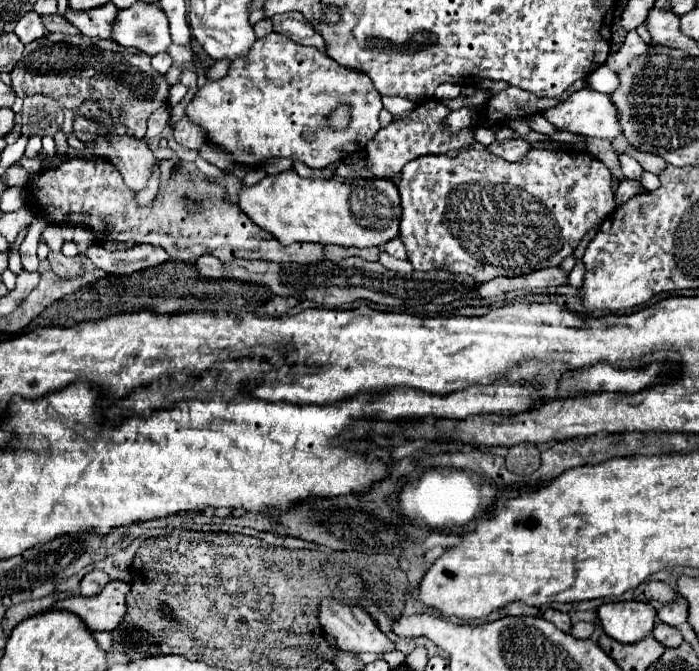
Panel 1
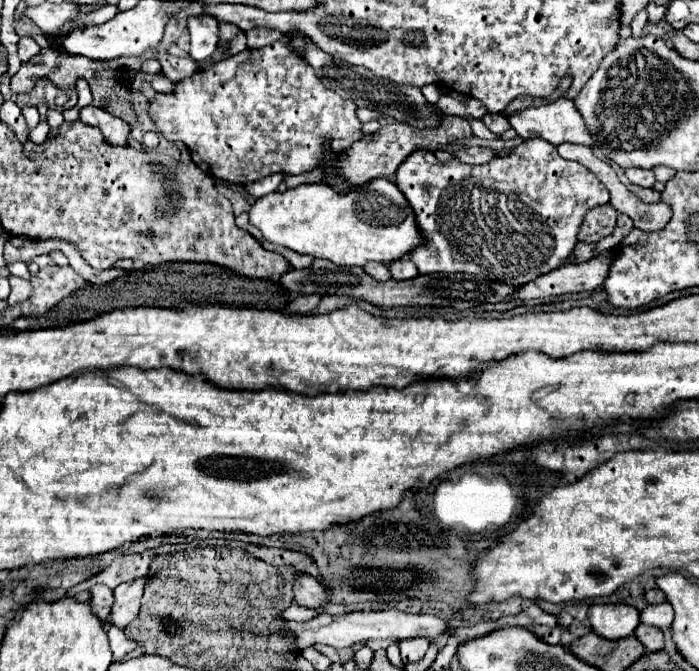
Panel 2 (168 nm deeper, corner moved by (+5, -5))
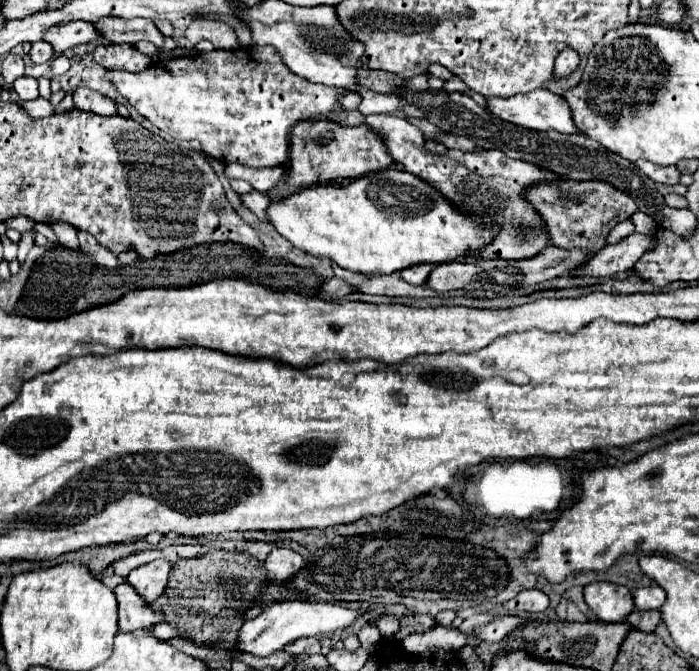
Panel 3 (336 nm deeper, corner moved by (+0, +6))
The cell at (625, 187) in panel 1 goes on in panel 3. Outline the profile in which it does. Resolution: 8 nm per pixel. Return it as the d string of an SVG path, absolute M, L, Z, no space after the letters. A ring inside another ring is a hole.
M636 211L636 213L634 213L632 223L636 225L636 233L652 233L652 231L658 229L656 221L654 221L652 217L648 217L646 213L642 213L642 211Z

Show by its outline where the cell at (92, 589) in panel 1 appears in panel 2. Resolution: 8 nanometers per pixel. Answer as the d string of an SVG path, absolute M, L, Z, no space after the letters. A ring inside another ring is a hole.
M97 584L93 586L91 590L91 598L89 598L89 604L91 604L91 610L93 614L99 618L99 620L105 620L107 614L109 614L109 608L113 604L113 590L111 588L105 588L105 584Z

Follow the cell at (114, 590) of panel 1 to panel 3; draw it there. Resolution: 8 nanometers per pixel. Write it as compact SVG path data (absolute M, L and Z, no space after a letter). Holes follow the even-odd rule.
M158 559L148 565L136 567L128 575L128 583L140 593L140 597L146 603L152 603L156 597L160 597L168 585L168 573L172 569L170 561Z

